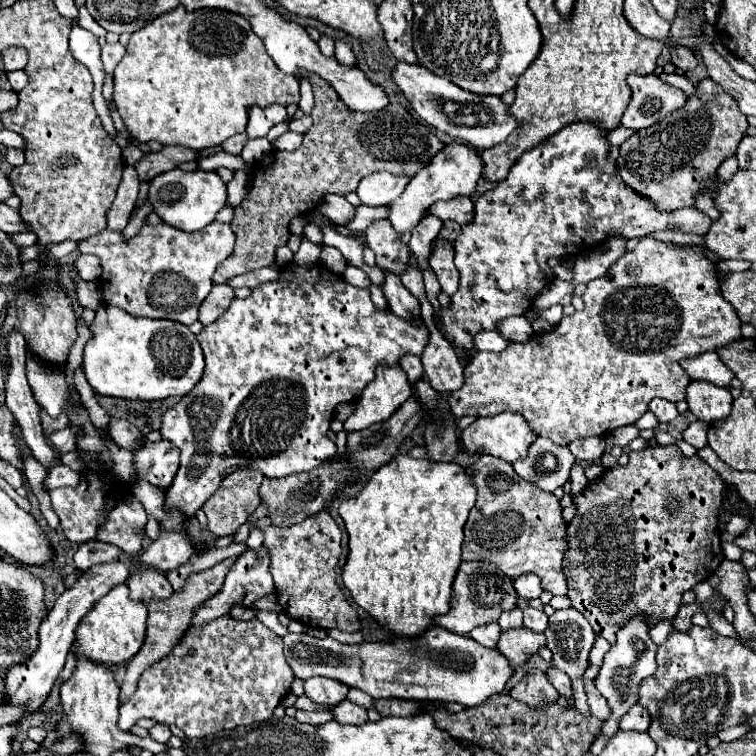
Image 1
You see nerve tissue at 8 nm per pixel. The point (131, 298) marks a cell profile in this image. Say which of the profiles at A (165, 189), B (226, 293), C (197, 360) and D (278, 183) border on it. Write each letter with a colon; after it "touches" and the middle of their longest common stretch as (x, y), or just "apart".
A: touches (187, 230)
B: touches (202, 301)
C: touches (145, 317)
D: touches (228, 255)

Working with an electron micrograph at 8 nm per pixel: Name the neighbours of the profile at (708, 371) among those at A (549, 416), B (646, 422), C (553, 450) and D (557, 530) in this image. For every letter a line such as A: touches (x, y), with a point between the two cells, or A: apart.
A: touches (688, 357)
B: apart
C: apart
D: apart

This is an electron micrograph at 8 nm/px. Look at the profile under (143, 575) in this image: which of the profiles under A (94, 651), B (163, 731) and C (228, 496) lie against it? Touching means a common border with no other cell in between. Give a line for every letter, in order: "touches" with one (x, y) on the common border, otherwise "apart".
A: touches (133, 598)
B: apart
C: apart

